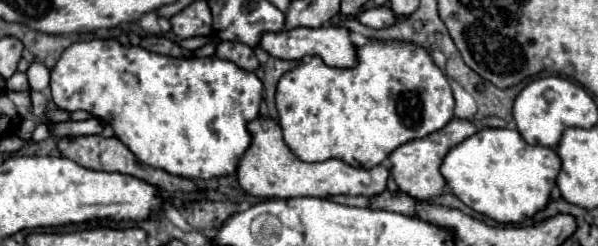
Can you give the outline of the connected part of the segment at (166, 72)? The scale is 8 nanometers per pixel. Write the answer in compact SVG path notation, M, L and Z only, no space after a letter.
M89 40L89 42L75 42L71 44L59 58L57 66L51 70L51 98L55 102L57 108L61 110L85 110L89 112L93 118L109 122L113 126L115 136L135 154L135 158L147 166L153 168L161 168L169 174L175 176L183 176L183 178L219 178L219 176L227 176L233 174L239 158L243 156L243 152L249 148L251 144L251 136L247 132L247 120L255 120L259 116L259 102L263 96L263 84L261 80L247 70L241 70L239 66L235 66L233 62L221 60L217 56L209 56L209 58L169 58L163 54L155 54L145 50L143 46L133 46L133 44L121 44L117 40Z

